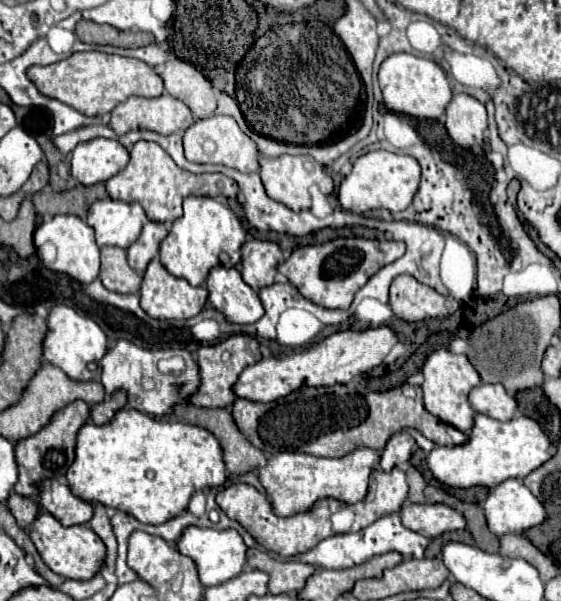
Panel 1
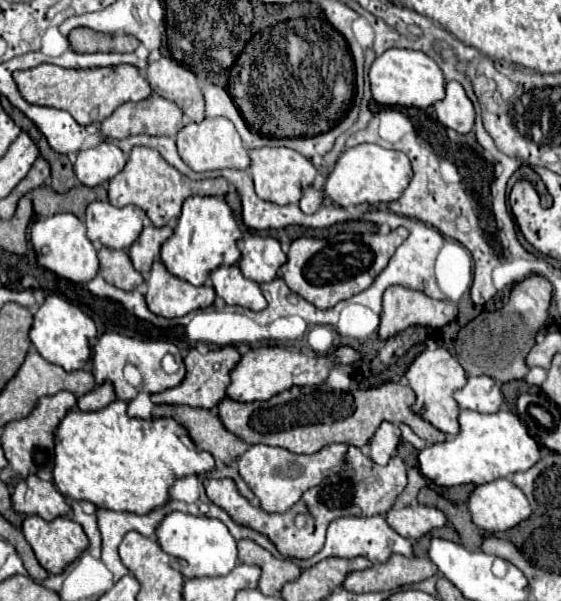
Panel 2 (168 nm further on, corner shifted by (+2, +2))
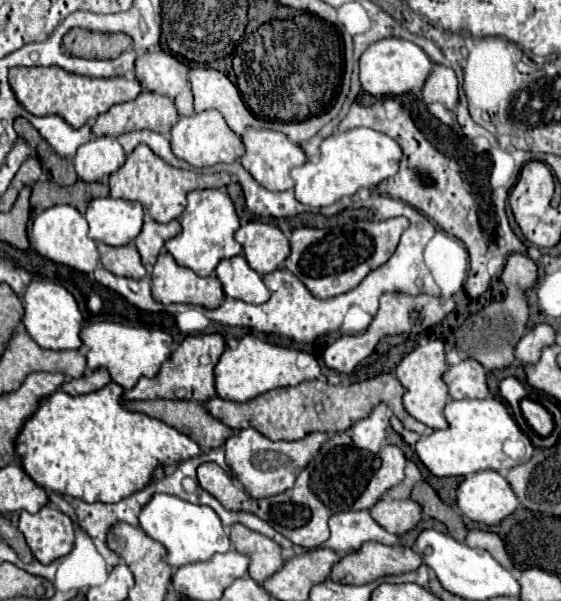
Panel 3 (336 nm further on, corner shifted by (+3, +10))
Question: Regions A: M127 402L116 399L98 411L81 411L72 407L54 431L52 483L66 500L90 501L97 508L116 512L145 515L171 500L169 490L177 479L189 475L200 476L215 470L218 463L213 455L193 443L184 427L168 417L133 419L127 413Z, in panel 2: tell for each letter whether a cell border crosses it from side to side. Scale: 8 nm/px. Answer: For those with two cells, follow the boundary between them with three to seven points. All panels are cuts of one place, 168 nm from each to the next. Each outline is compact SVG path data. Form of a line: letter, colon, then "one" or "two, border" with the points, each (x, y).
A: one

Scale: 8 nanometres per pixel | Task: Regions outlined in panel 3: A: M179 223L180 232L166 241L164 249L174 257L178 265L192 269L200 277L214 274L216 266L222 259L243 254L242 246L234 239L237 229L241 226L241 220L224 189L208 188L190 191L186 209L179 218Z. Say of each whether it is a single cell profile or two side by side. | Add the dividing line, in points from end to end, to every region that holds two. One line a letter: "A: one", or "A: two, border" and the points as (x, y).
A: one

